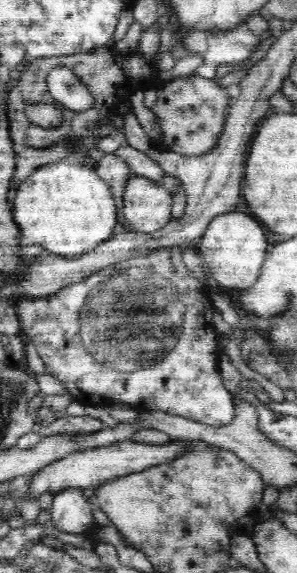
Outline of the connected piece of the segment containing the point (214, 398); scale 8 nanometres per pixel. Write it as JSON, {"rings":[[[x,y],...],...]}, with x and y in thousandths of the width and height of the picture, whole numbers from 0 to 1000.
{"rings":[[[542,431],[508,435],[498,443],[448,447],[354,464],[313,475],[296,485],[266,494],[239,496],[199,510],[172,511],[152,520],[67,522],[54,534],[54,548],[71,569],[71,585],[98,590],[118,600],[138,627],[152,632],[158,653],[172,653],[229,681],[242,698],[286,712],[313,709],[380,710],[391,703],[431,705],[438,714],[461,721],[549,719],[576,726],[643,731],[684,740],[747,745],[791,729],[798,707],[781,688],[754,675],[734,640],[737,585],[717,565],[724,534],[704,518],[704,510],[633,475],[606,431]]]}

